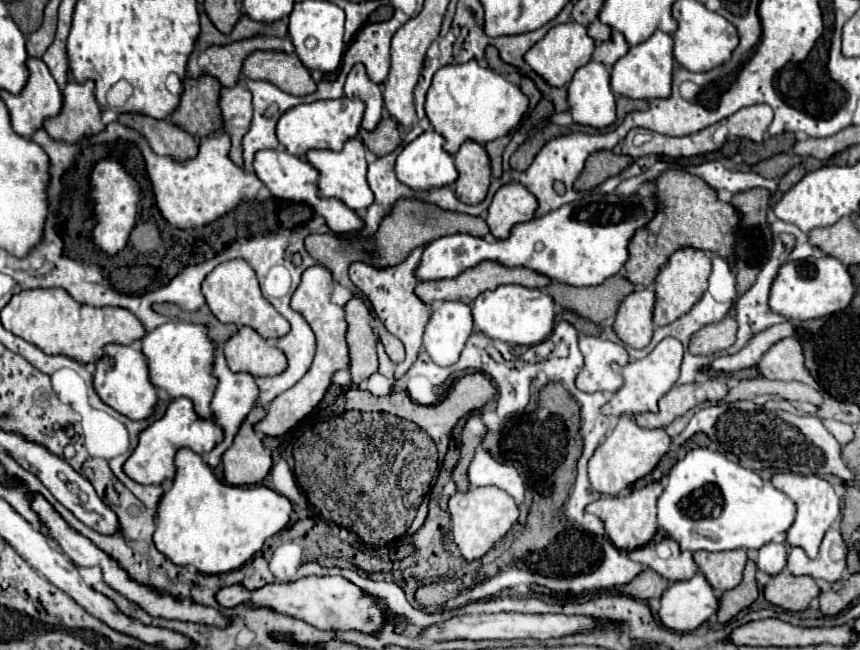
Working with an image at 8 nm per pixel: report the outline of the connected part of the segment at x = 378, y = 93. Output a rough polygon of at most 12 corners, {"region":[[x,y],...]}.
{"region":[[362,64],[350,70],[346,98],[366,104],[362,128],[374,130],[384,108],[382,88]]}

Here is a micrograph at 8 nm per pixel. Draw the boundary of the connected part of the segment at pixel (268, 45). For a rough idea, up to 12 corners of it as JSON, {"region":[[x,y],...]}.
{"region":[[252,36],[226,46],[196,48],[188,74],[238,82],[244,58],[254,50],[292,54],[288,36]]}

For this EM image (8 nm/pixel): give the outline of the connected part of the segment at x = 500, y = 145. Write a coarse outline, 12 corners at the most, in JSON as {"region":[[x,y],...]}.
{"region":[[492,140],[484,146],[492,162],[492,176],[502,174],[502,152],[510,140]]}

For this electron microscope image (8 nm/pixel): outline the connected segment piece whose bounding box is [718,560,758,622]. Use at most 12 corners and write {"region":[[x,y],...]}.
{"region":[[748,560],[742,582],[720,594],[720,622],[758,598],[756,564]]}

